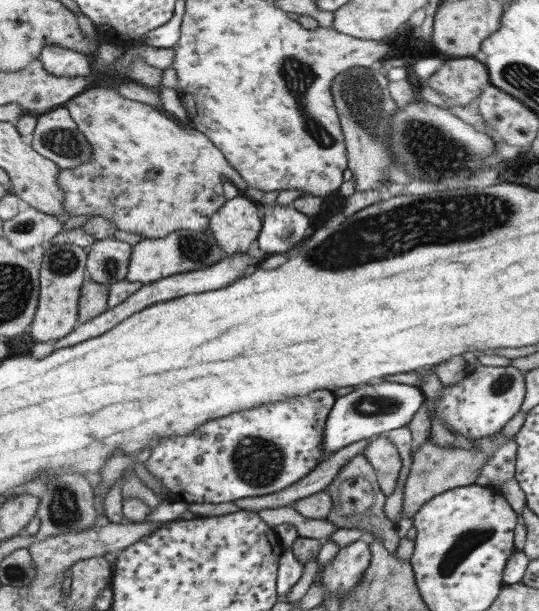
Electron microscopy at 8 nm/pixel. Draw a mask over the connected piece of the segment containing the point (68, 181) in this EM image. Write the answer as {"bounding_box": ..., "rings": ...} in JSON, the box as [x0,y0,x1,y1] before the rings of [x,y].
{"bounding_box":[56,71,241,239],"rings":[[[106,71],[104,74],[109,79],[115,79],[117,82],[115,87],[93,87],[92,89],[83,91],[80,95],[73,97],[63,105],[68,109],[69,117],[75,123],[77,130],[84,135],[86,141],[91,146],[91,161],[81,163],[76,169],[77,173],[72,173],[69,168],[60,168],[56,173],[57,186],[63,192],[62,207],[64,207],[64,213],[68,213],[69,216],[99,215],[99,217],[103,217],[109,223],[114,223],[115,229],[136,233],[145,239],[159,239],[177,230],[203,232],[208,227],[210,215],[215,213],[226,201],[225,197],[223,197],[222,180],[227,179],[233,181],[233,183],[237,183],[241,177],[239,177],[236,171],[233,171],[233,168],[231,169],[231,166],[225,161],[222,153],[209,141],[209,138],[199,133],[199,131],[181,126],[172,117],[165,116],[150,105],[140,104],[137,101],[131,101],[119,96],[117,94],[117,85],[119,85],[119,77],[127,78],[125,71],[121,75],[115,71]]]}

